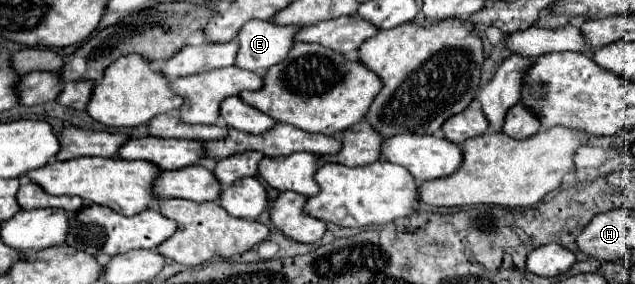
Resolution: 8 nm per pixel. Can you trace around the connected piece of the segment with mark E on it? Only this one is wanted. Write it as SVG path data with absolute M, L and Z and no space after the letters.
M271 21L245 23L237 33L239 51L235 65L245 71L263 73L287 57L295 33L297 29L279 29L277 25L271 25Z

